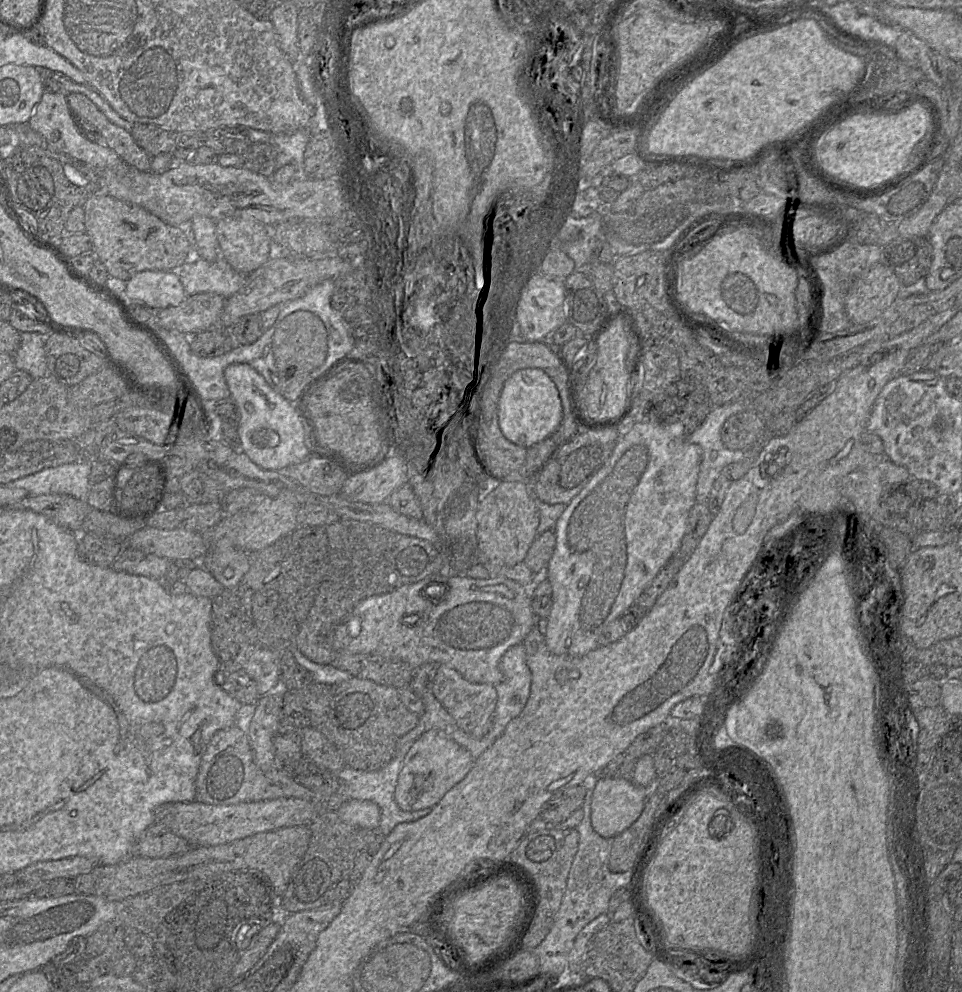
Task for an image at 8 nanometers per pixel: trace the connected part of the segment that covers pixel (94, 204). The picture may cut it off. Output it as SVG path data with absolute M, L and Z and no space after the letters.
M109 194L96 195L87 198L83 203L83 209L84 209L85 231L93 241L94 254L96 256L96 259L99 259L105 265L110 277L115 277L127 281L130 277L132 277L137 272L144 270L172 270L180 266L183 262L185 262L187 258L187 255L191 248L190 222L188 226L170 225L164 222L163 220L161 220L160 218L158 218L157 216L155 216L154 214L150 213L146 209L142 208L141 206L117 199Z

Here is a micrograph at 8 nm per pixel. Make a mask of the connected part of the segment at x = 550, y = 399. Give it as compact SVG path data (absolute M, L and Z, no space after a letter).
M523 369L506 382L498 403L499 426L512 443L530 448L552 436L563 420L563 407L552 379L540 369Z

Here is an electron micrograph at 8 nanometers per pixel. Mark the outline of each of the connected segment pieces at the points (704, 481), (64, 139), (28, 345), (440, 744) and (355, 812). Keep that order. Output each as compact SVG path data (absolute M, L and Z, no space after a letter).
M740 399L726 405L713 407L703 424L691 436L686 438L689 443L697 444L703 450L696 488L696 503L707 503L714 482L719 477L724 467L746 458L745 450L731 450L724 445L721 439L721 429L726 420L732 415L748 409L754 409L751 399Z
M45 91L36 105L29 123L33 130L44 137L50 151L64 153L90 164L94 168L101 169L105 173L125 175L129 168L133 168L104 143L95 143L83 136L79 121L68 105L65 92Z
M32 332L20 335L20 347L13 356L16 369L26 372L33 380L48 376L44 351L46 336Z
M437 729L423 733L407 753L395 789L395 801L404 811L437 805L444 795L465 778L475 759L470 752Z
M347 800L336 812L344 823L353 827L375 829L380 826L380 808L369 800Z

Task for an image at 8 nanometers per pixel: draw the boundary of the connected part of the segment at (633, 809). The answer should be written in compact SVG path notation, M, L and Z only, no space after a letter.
M597 776L591 783L583 784L591 789L591 825L594 831L601 837L612 839L628 829L641 815L644 805L650 795L650 788L642 787L633 783L631 779L619 777L599 777Z

